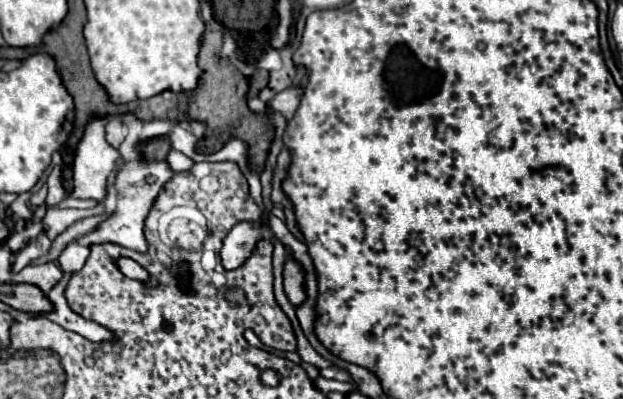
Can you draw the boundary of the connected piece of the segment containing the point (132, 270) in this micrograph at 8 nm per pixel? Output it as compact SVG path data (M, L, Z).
M118 259L118 267L120 267L120 271L126 275L126 277L130 277L130 279L136 279L136 281L146 281L150 275L148 275L148 271L144 269L144 267L140 267L136 261L132 261L132 259Z

